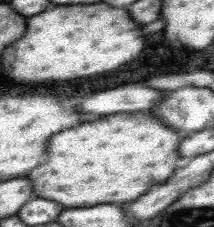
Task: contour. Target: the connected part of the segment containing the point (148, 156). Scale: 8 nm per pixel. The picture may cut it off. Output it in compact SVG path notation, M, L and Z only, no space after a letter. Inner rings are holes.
M120 113L100 117L52 137L48 161L28 173L28 181L36 185L36 197L52 197L52 201L60 201L64 207L128 203L152 185L172 177L178 143L178 133L152 115Z

